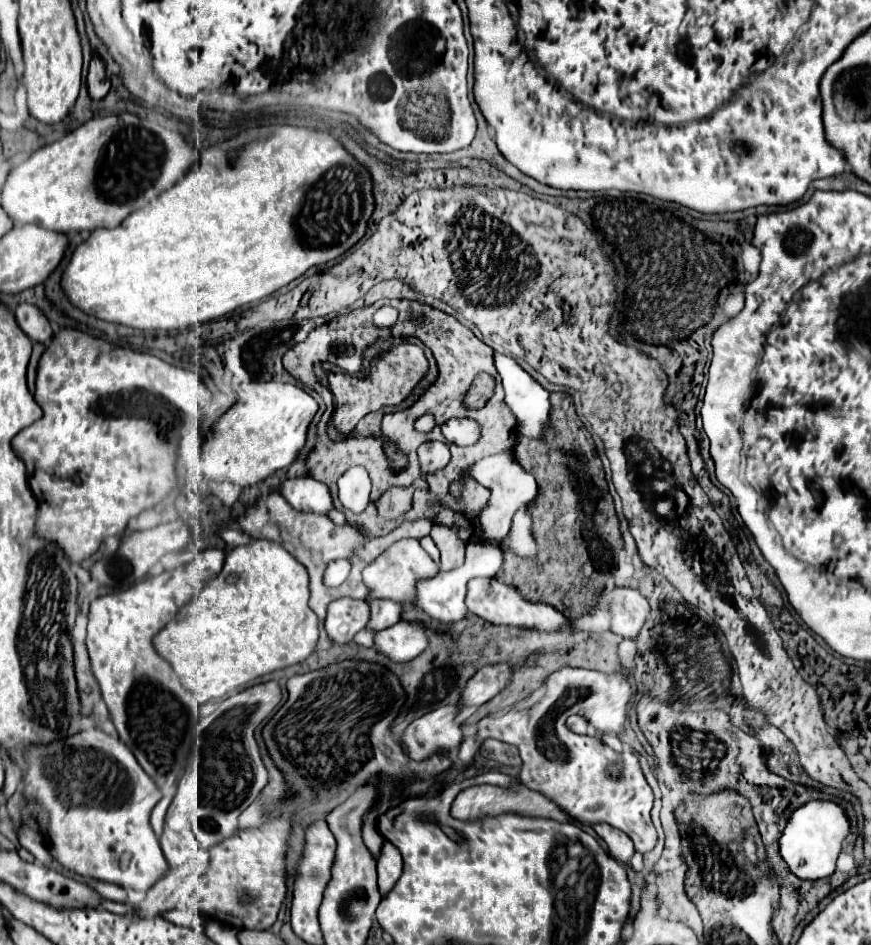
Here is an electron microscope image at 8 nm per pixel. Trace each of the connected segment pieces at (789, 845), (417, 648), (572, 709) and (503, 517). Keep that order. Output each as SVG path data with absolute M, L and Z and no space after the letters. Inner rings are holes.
M809 801L801 805L787 821L787 827L779 839L781 857L789 869L801 879L821 879L829 877L835 871L837 857L843 849L843 841L851 833L851 821L843 807L835 801Z
M399 621L375 635L375 649L395 663L413 661L427 647L427 633L421 623Z
M565 667L565 669L551 673L545 679L545 687L547 687L547 693L531 707L523 707L523 709L513 707L511 711L507 711L501 717L483 717L477 723L475 743L479 745L485 739L493 737L493 739L517 745L517 749L521 751L521 759L523 759L523 769L521 769L519 779L525 787L543 793L545 797L555 801L563 811L567 811L571 817L579 819L581 823L585 823L585 825L609 823L609 825L621 829L623 833L627 833L633 839L637 851L641 851L641 853L651 851L657 843L657 833L655 833L655 827L653 827L651 817L649 817L651 807L653 807L653 791L647 783L643 771L641 771L637 757L631 751L615 753L611 747L601 743L599 737L571 733L565 725L567 717L575 713L575 715L583 715L591 725L597 725L597 731L601 731L601 733L623 731L623 725L627 719L627 705L631 699L629 683L623 679L621 673L607 675L607 673L589 671L589 669ZM614 763L621 765L622 774L620 777L611 777L611 773L606 771L606 768Z
M493 455L493 457L487 457L487 459L483 459L483 461L479 461L479 463L475 463L473 467L471 467L471 471L469 471L469 475L471 477L475 477L483 487L487 487L487 489L491 489L491 499L489 499L489 505L479 513L479 522L484 532L483 540L478 543L483 543L485 539L497 539L497 543L499 543L499 537L496 535L505 535L509 532L511 527L511 522L513 518L513 513L523 505L523 503L531 503L533 499L535 499L535 495L537 495L537 483L535 483L535 479L533 479L533 475L531 473L527 473L513 457L509 457L509 455Z

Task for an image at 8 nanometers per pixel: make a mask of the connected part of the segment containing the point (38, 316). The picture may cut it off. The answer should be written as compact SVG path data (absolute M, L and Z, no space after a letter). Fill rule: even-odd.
M19 305L15 309L15 319L19 323L19 327L23 329L23 333L35 341L35 343L43 343L43 345L49 345L51 339L53 339L53 331L51 331L51 325L49 321L45 319L45 315L33 307L33 305Z

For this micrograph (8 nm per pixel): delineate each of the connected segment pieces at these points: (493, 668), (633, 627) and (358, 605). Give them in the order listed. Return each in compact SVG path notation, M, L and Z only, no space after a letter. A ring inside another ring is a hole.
M487 665L479 669L469 683L465 685L465 691L461 691L461 705L483 705L489 699L493 699L511 677L511 669L507 665Z
M625 587L605 591L601 595L601 605L607 607L613 617L611 631L633 641L637 639L639 631L643 629L651 613L647 597L643 597L637 589L625 589Z
M337 599L329 605L325 631L335 643L351 643L369 621L369 605L355 599Z

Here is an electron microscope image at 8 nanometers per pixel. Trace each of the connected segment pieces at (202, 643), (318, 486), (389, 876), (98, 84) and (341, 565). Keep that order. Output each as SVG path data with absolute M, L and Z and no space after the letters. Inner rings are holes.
M255 539L249 545L235 547L225 557L223 571L209 581L205 591L193 597L193 601L175 615L175 621L157 633L153 645L173 667L173 675L157 681L193 712L200 711L206 701L221 699L265 673L307 661L315 653L317 643L319 619L309 607L309 573L293 555L279 547L279 543ZM229 573L237 573L237 581L231 585L227 583Z
M313 477L287 479L281 485L281 493L297 511L315 511L327 517L329 511L335 509L329 489L321 481L315 481Z
M385 841L381 855L377 859L381 895L385 895L395 885L395 881L401 877L401 869L403 869L403 859L401 859L399 849L395 845L391 845L389 841Z
M93 57L91 59L91 67L89 67L89 75L87 75L87 87L89 87L89 95L91 99L99 101L109 93L109 79L105 75L105 65Z
M337 559L337 561L329 563L329 567L325 571L325 577L323 577L325 585L327 587L339 587L347 579L349 571L351 571L351 565L345 559Z

